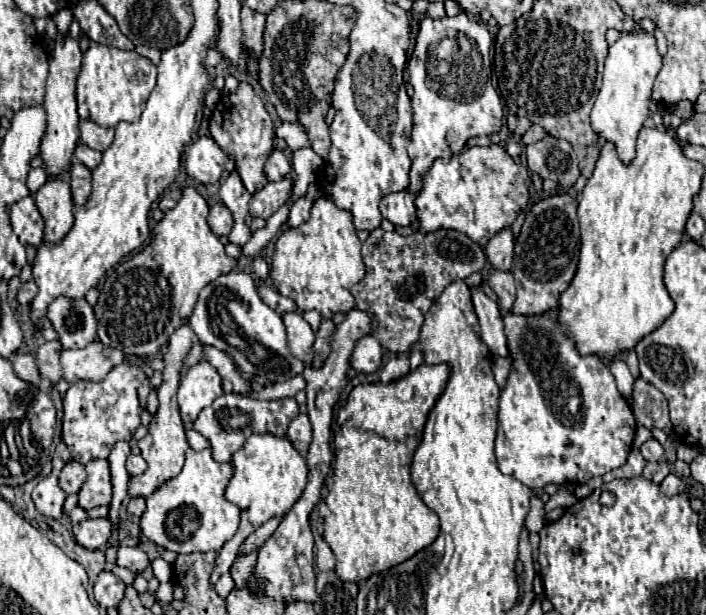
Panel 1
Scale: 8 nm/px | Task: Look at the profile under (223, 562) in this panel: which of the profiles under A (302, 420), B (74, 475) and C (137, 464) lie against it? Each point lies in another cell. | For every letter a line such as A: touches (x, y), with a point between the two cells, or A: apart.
A: touches (294, 447)
B: apart
C: apart

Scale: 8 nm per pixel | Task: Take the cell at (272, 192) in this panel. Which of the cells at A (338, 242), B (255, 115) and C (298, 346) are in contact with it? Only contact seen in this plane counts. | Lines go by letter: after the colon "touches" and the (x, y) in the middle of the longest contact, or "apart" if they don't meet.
A: apart
B: touches (260, 189)
C: apart

